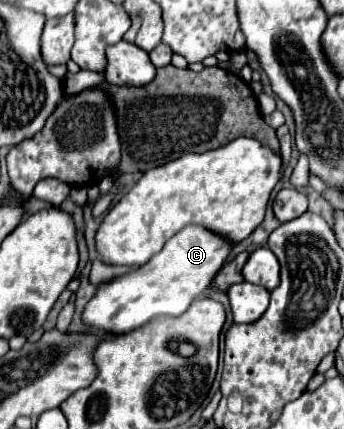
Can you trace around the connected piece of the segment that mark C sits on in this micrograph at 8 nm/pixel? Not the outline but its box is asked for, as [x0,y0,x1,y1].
[83,225,233,335]

